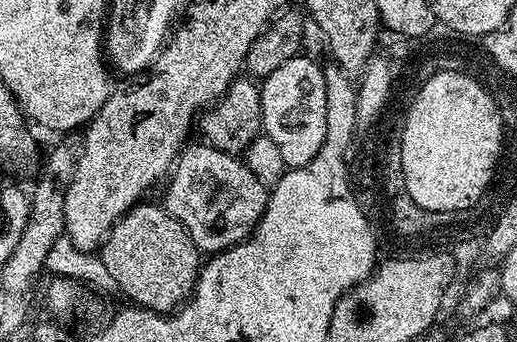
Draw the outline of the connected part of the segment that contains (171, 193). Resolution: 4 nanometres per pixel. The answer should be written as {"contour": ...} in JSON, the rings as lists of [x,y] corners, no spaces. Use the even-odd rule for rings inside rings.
{"contour":[[[209,144],[187,145],[168,175],[164,208],[192,236],[199,251],[213,256],[246,241],[258,228],[271,191],[247,168],[241,157]]]}

